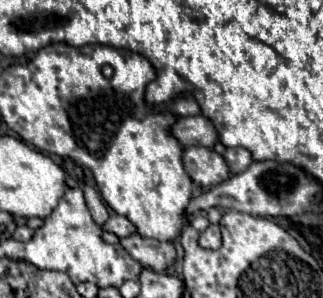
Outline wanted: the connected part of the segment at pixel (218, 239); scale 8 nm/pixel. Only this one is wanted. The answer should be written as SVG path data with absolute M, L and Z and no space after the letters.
M208 226L202 234L200 234L200 238L198 238L198 244L202 246L202 248L208 248L208 250L216 250L216 248L220 248L220 244L222 244L222 236L220 236L220 228L218 226Z

